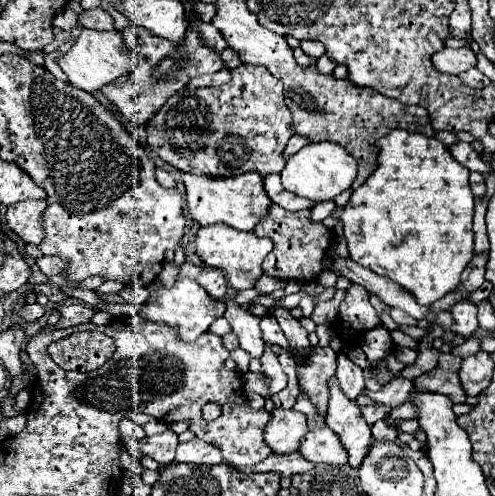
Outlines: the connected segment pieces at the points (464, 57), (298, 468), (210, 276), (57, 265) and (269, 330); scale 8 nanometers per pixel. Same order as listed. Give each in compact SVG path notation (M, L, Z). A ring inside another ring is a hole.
M444 48L432 56L432 64L434 64L434 68L438 68L438 72L462 74L468 68L476 66L476 56L470 48L460 48L460 50Z
M294 452L288 456L270 454L262 464L256 464L250 468L238 468L238 470L242 470L242 472L278 472L278 474L290 478L294 474L308 472L310 468L314 468L314 464L310 464L310 460L306 460L300 452Z
M206 268L198 274L196 282L200 286L206 288L206 292L214 298L214 300L222 300L224 298L224 292L226 292L226 278L220 270L216 268Z
M42 256L42 258L36 260L36 264L38 264L40 272L42 272L44 276L48 276L48 278L60 274L62 268L66 266L66 262L64 262L60 256Z
M266 312L260 318L260 328L262 328L262 338L268 344L280 344L288 350L288 340L282 334L282 328L278 328L278 320L274 320L274 316L270 316L270 312Z

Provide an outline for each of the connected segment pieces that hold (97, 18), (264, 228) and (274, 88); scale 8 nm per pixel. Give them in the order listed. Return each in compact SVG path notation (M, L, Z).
M92 8L92 10L84 10L80 16L80 24L84 28L94 28L94 30L112 30L112 18L104 8Z
M278 204L270 206L270 212L256 224L254 234L266 236L274 242L274 250L262 262L264 274L276 280L294 280L294 282L314 282L322 274L322 260L326 258L328 248L332 246L336 234L326 228L322 222L312 222L312 210L288 212L278 208Z
M238 66L234 80L218 88L182 88L158 110L148 122L148 148L156 152L164 162L172 164L182 172L208 174L208 176L236 176L244 172L258 172L262 176L282 172L282 152L294 134L292 116L284 104L282 82L276 80L266 68L260 66Z

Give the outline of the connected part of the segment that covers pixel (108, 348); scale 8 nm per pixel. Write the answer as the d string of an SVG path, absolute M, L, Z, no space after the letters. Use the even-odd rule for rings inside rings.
M72 334L60 342L52 342L48 352L64 370L90 372L100 368L114 354L114 340L106 334Z

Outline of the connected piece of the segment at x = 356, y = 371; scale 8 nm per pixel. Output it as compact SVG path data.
M338 352L338 380L342 392L350 398L356 400L356 396L364 390L364 372L360 366L356 366L346 352Z

